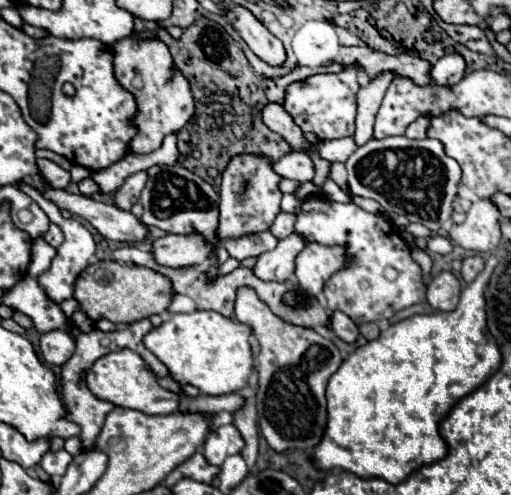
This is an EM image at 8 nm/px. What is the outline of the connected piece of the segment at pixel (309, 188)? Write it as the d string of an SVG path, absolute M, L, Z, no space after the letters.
M305 181L305 183L301 183L301 185L297 187L297 191L295 191L295 197L297 197L299 201L305 201L305 199L313 197L315 193L323 193L323 189L321 189L319 185L315 185L313 181Z

